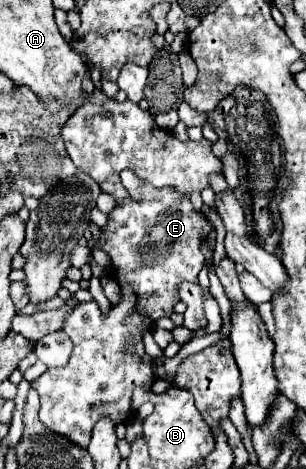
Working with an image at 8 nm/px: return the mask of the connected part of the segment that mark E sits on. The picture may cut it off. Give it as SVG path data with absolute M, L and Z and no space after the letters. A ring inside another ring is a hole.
M124 169L122 185L128 189L128 201L120 201L108 215L108 225L100 229L100 239L88 241L90 249L102 249L112 259L112 277L120 279L122 299L118 305L110 305L108 313L102 313L98 303L80 303L64 321L64 333L72 339L74 351L66 367L48 369L38 379L30 383L40 395L40 421L52 429L52 433L68 437L74 445L86 449L90 443L90 433L96 421L102 417L110 417L116 425L126 423L128 417L134 417L142 403L158 401L158 395L152 391L154 371L150 365L150 357L144 351L142 335L152 331L156 321L162 317L170 317L174 313L174 305L180 301L176 297L176 289L182 281L198 283L198 273L204 267L202 245L208 233L212 231L210 221L194 211L188 197L180 197L176 189L156 189L144 181L140 181L130 169ZM138 315L148 321L138 321Z

